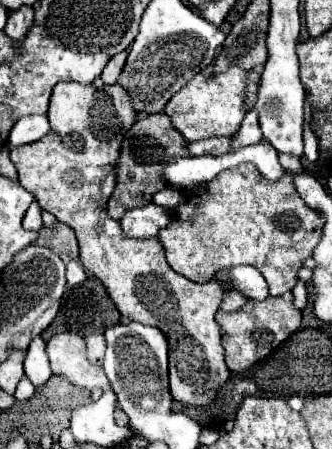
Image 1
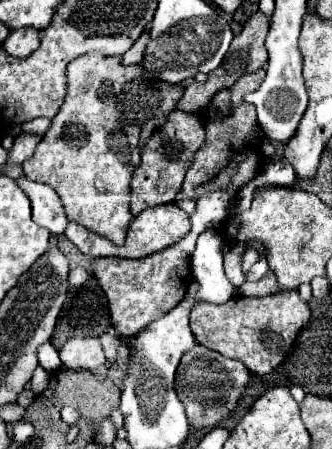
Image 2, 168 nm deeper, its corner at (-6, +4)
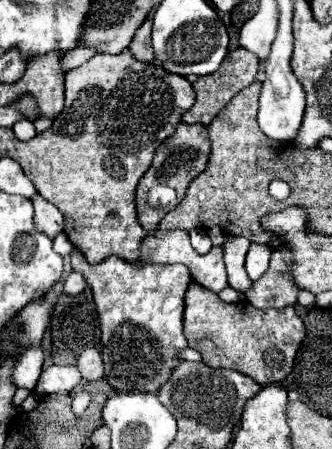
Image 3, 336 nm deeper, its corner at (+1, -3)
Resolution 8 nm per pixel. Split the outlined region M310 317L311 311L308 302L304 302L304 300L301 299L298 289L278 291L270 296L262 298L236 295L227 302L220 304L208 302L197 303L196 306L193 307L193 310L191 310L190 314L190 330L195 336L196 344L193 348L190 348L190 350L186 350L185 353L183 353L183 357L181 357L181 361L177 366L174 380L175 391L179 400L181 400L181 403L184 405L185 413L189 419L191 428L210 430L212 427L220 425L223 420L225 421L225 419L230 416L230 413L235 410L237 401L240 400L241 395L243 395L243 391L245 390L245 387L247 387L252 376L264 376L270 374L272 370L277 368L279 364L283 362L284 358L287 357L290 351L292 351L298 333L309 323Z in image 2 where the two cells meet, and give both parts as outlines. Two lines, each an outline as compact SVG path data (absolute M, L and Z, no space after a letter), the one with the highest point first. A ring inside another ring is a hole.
M298 289L282 290L262 298L236 295L225 303L197 303L191 310L190 330L196 343L243 363L251 376L264 376L292 351L298 333L310 317L308 302L301 299Z
M196 343L186 350L177 366L174 387L191 428L210 430L225 421L235 410L251 378L250 370L243 363L222 356L203 344Z

